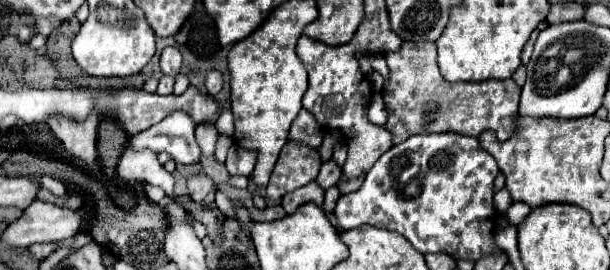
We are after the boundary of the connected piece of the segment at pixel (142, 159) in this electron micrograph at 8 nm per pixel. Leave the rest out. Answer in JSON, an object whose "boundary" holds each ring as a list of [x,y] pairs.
{"boundary":[[[125,152],[119,160],[117,174],[123,182],[145,182],[173,194],[173,176],[159,164],[153,152]]]}

